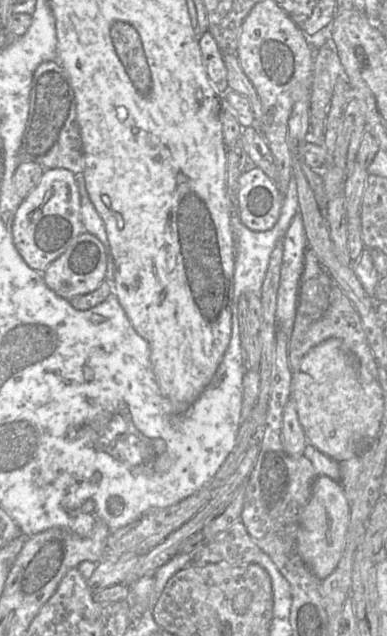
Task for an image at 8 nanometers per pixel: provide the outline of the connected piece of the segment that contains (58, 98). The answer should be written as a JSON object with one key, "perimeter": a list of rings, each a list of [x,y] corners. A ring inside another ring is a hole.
{"perimeter":[[[57,60],[41,63],[34,72],[28,121],[18,158],[20,163],[34,162],[44,170],[64,168],[74,175],[83,174],[84,153],[76,119],[74,91],[67,72]]]}

